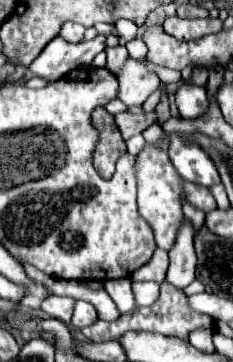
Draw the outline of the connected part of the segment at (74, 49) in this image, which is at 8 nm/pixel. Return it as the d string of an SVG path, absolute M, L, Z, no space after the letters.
M98 34L94 40L72 44L56 36L52 42L48 42L48 46L40 52L40 56L30 64L30 72L46 80L60 80L64 72L68 74L80 66L90 66L94 56L106 48L104 40L106 36Z

